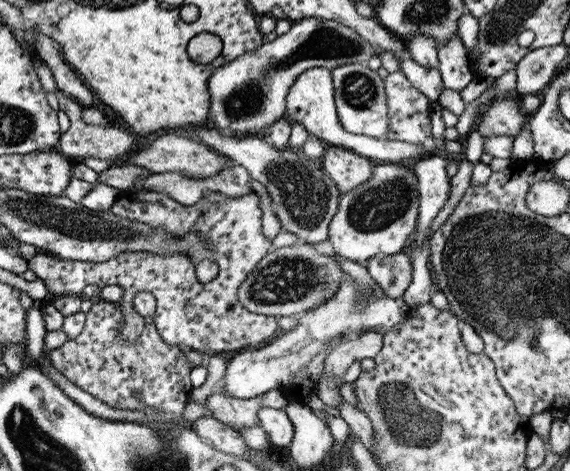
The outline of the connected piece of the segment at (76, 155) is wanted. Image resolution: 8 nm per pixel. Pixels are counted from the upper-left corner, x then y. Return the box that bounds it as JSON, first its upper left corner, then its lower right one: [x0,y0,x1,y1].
[49,90,134,165]

